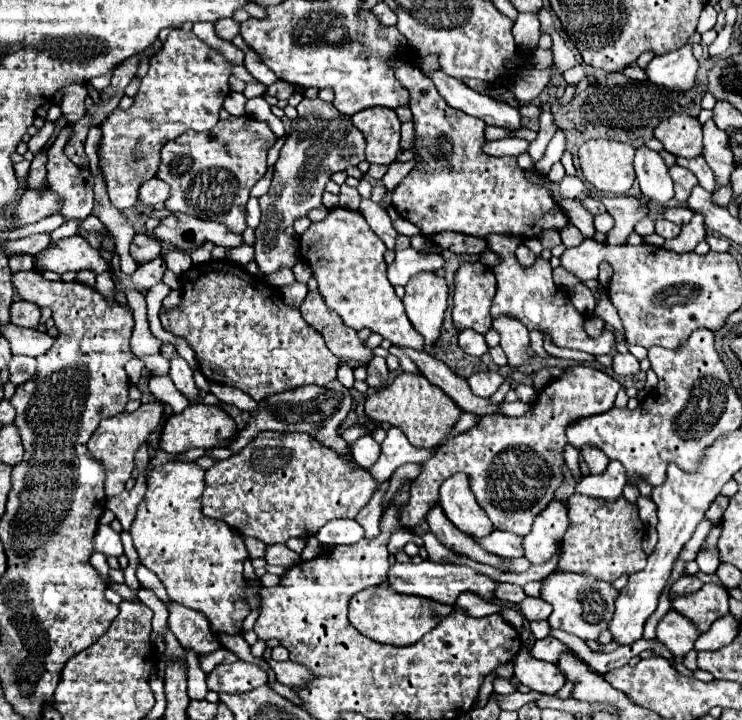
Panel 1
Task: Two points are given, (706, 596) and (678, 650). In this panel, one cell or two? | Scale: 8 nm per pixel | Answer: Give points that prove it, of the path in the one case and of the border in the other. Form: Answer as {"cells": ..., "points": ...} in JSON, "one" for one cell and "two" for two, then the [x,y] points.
{"cells":"two","points":[[672,608],[683,614],[691,623],[694,623],[695,627],[698,627],[699,633]]}

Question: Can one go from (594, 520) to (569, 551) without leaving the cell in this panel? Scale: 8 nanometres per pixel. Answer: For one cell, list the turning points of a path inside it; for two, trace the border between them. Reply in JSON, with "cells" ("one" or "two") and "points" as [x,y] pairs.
{"cells":"one","points":[[579,536]]}

